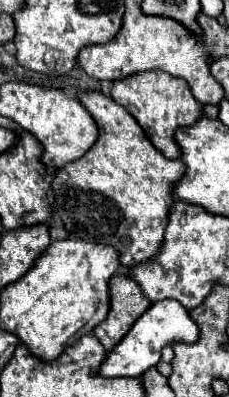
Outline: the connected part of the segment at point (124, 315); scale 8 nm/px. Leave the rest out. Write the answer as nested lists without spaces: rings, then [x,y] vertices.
[[[123,273],[109,281],[109,299],[109,313],[105,321],[93,329],[93,335],[101,341],[105,351],[111,351],[127,335],[139,315],[151,307],[151,301],[143,295],[139,285]]]

